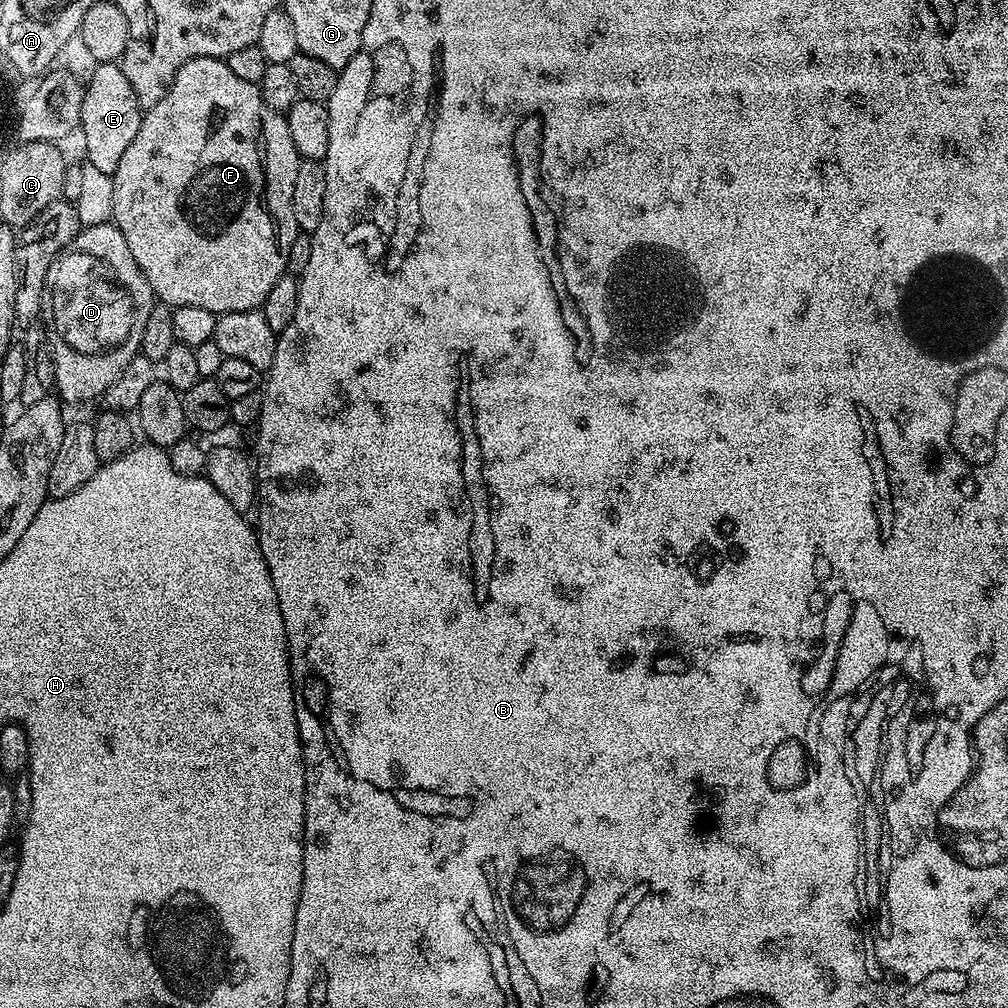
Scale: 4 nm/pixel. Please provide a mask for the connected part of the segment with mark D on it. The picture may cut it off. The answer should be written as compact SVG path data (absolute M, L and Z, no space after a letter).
M111 222L81 227L76 237L56 255L46 270L42 328L56 371L54 388L65 405L92 400L95 396L96 399L103 397L118 374L122 374L122 370L126 370L129 362L140 352L142 330L146 326L146 318L150 318L153 303L150 282L146 282L142 270L138 270L138 262L134 262L130 246L126 246L122 234Z

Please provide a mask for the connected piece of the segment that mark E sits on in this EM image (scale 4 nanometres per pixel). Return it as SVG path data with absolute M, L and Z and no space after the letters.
M119 63L96 64L93 69L92 77L83 85L79 131L84 132L87 163L98 166L102 174L111 176L118 170L118 162L126 146L130 146L130 142L134 142L134 134L138 134L142 109L134 89L130 87L130 78L126 78Z

